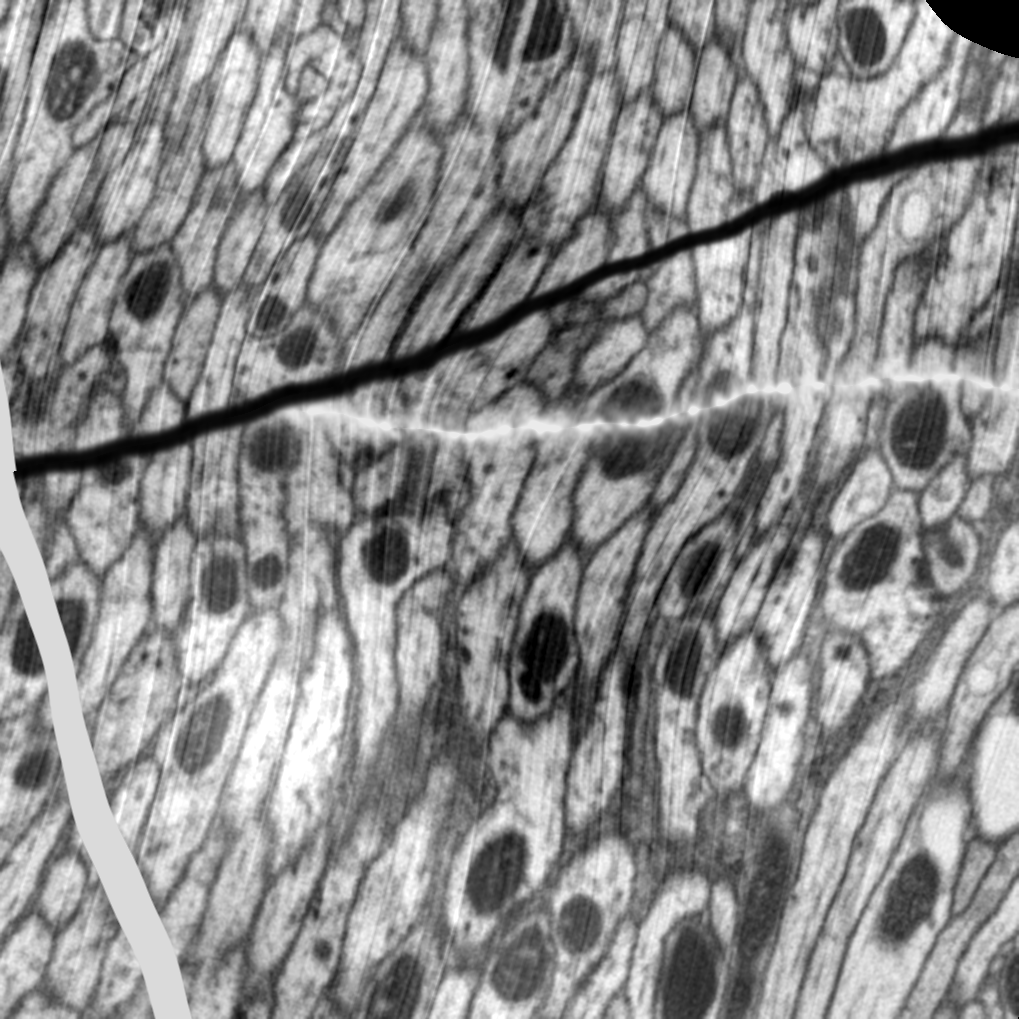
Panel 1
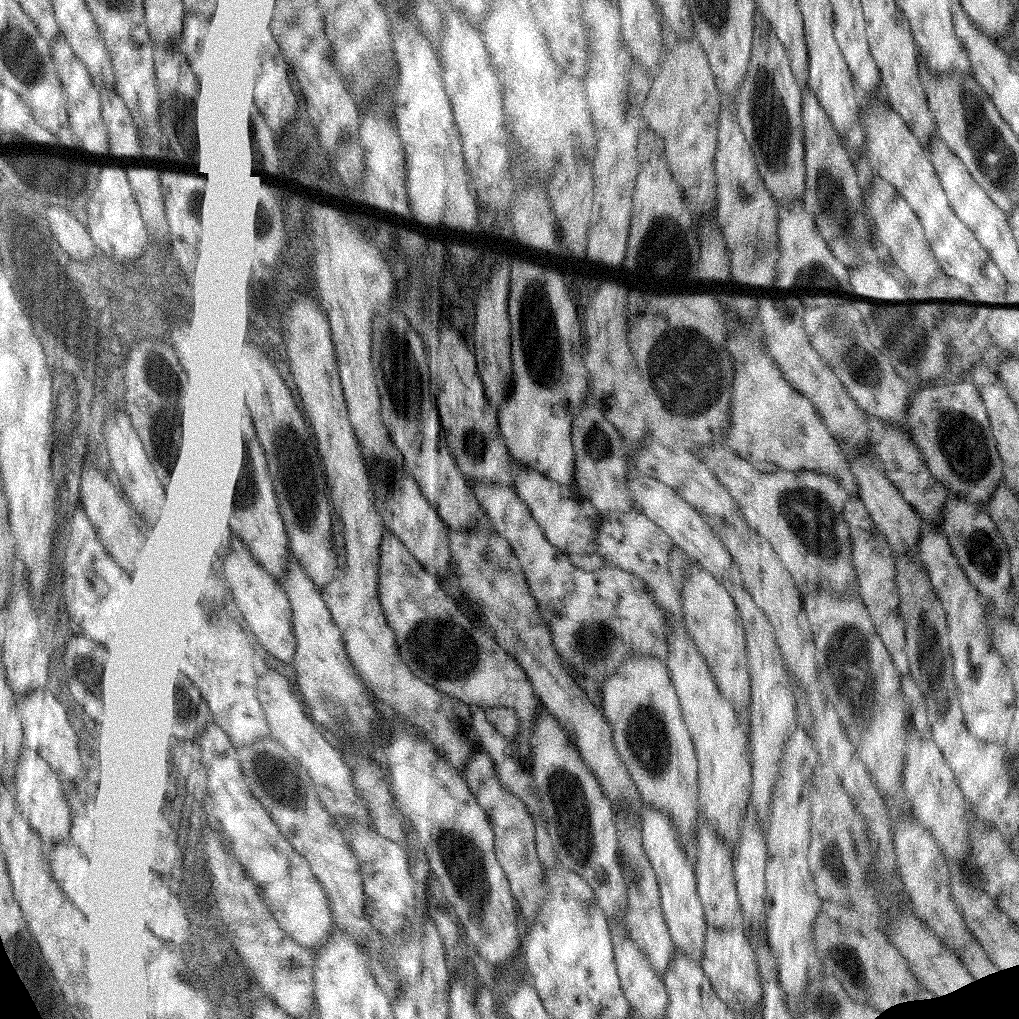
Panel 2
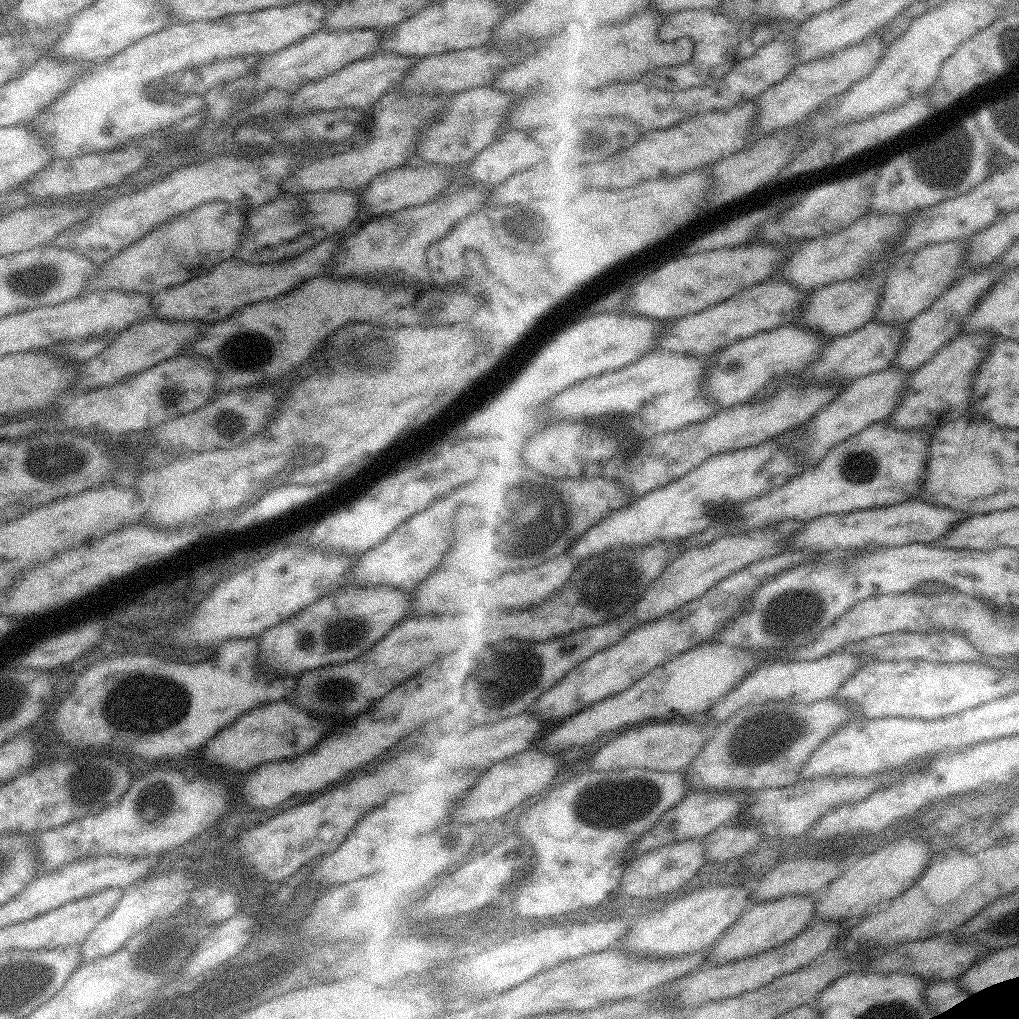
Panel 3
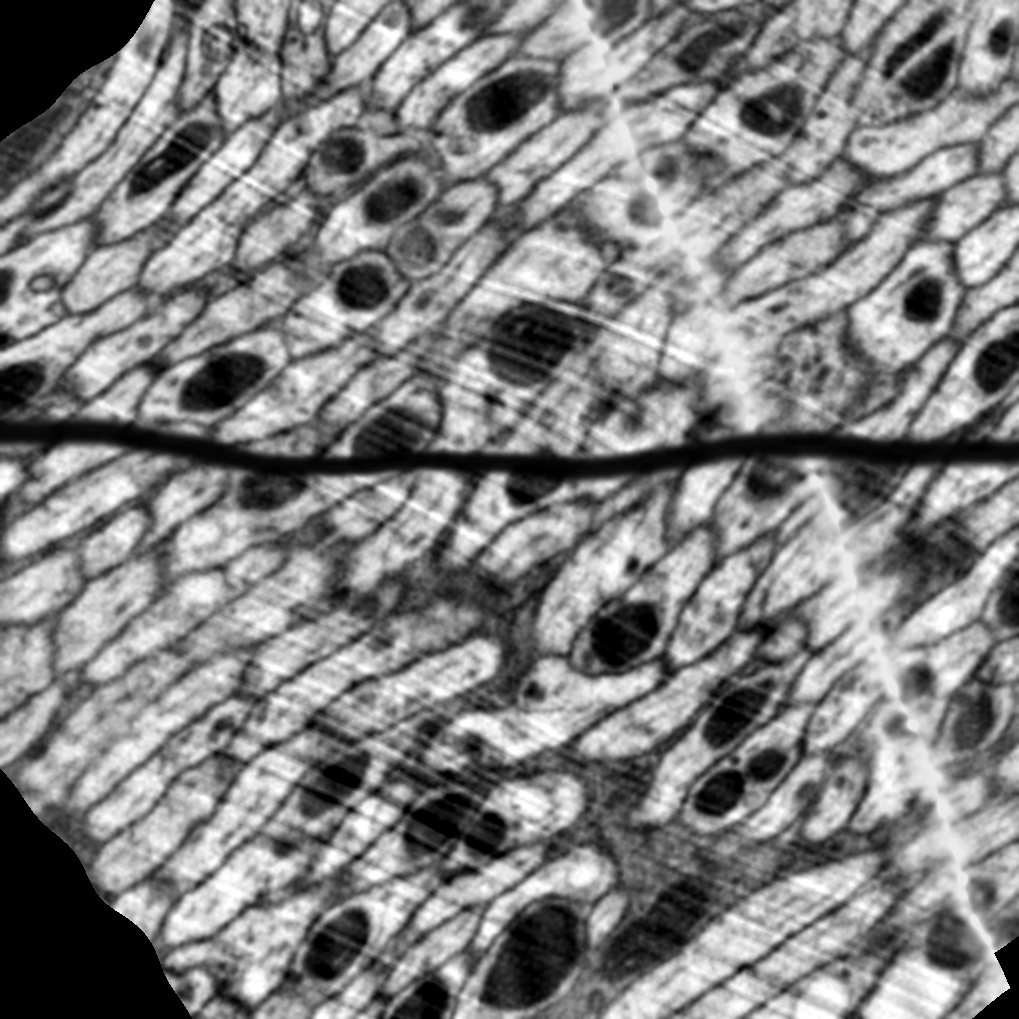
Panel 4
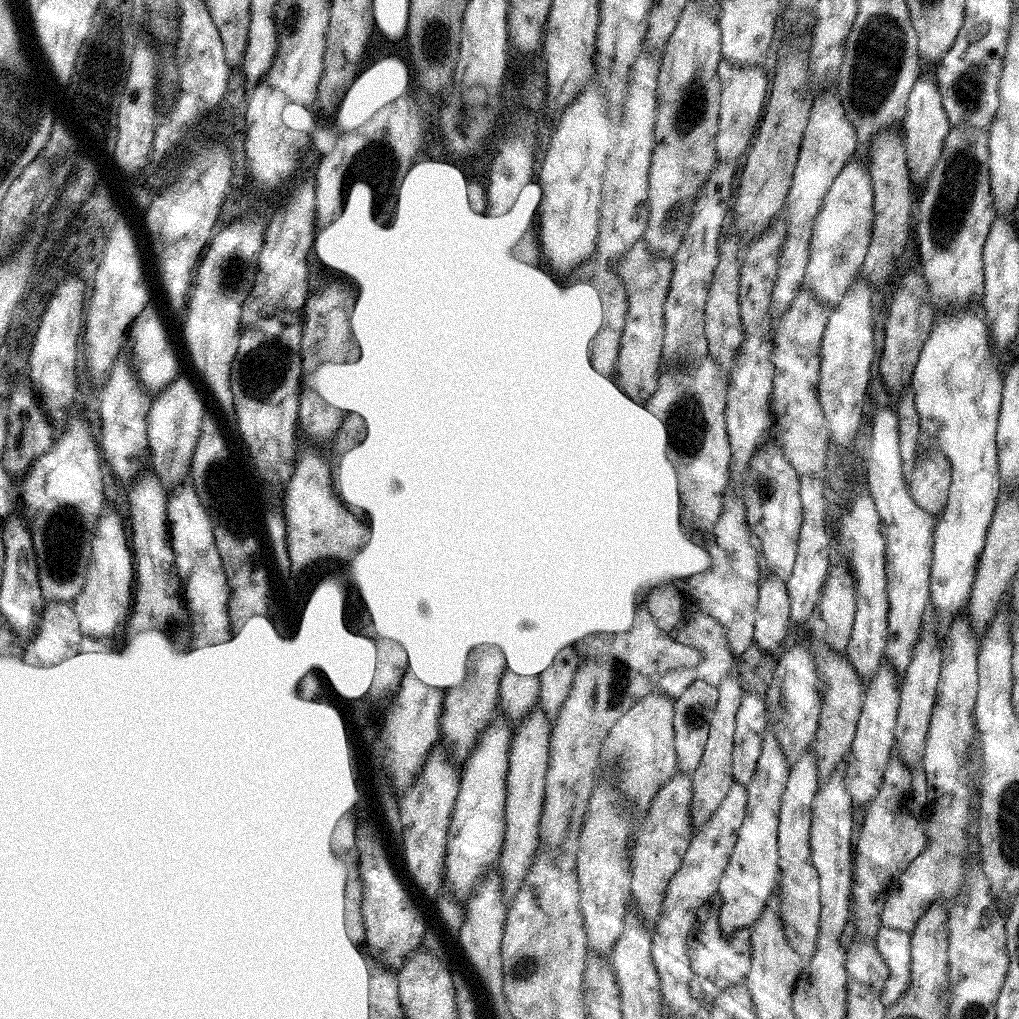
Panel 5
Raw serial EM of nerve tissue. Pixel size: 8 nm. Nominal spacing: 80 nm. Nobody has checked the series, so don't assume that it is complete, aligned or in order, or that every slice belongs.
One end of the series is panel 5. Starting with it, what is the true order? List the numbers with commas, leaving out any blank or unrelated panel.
5, 3, 1, 4, 2

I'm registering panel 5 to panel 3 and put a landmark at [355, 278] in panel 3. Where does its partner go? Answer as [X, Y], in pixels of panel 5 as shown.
[717, 552]

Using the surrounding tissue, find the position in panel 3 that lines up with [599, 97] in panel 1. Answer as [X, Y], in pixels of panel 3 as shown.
[796, 247]

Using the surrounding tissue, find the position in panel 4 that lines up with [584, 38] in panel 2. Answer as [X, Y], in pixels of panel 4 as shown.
[248, 541]

